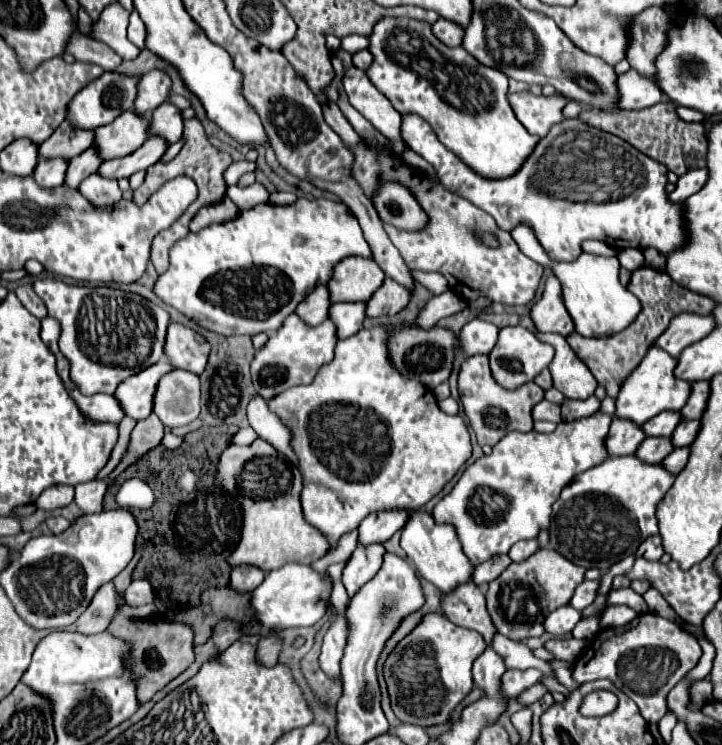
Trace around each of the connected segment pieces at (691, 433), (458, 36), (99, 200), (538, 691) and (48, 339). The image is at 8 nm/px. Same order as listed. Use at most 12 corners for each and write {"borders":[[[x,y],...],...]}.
{"borders":[[[682,421],[672,435],[674,447],[696,439],[700,421]],[[448,19],[432,25],[434,35],[448,47],[462,45],[464,29]],[[88,175],[78,189],[94,205],[118,203],[116,179]],[[542,683],[518,695],[520,703],[530,705],[548,693]],[[52,317],[42,319],[42,341],[58,357],[60,323]]]}

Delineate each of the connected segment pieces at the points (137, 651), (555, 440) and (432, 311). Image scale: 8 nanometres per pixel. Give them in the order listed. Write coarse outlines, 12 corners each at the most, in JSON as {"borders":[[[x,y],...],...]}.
{"borders":[[[114,617],[108,631],[132,643],[138,703],[194,661],[186,623]],[[612,417],[511,431],[432,509],[474,565],[550,525]],[[452,291],[434,295],[420,309],[414,325],[432,329],[442,317],[468,307]]]}

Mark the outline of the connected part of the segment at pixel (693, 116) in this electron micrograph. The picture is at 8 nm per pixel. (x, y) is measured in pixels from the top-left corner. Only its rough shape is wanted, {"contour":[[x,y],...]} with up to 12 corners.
{"contour":[[678,107],[680,119],[688,123],[698,123],[706,119],[704,113]]}

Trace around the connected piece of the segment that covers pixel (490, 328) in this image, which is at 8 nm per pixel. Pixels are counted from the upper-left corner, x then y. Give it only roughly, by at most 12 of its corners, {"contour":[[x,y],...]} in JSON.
{"contour":[[484,319],[466,323],[460,343],[466,355],[492,351],[498,327]]}

